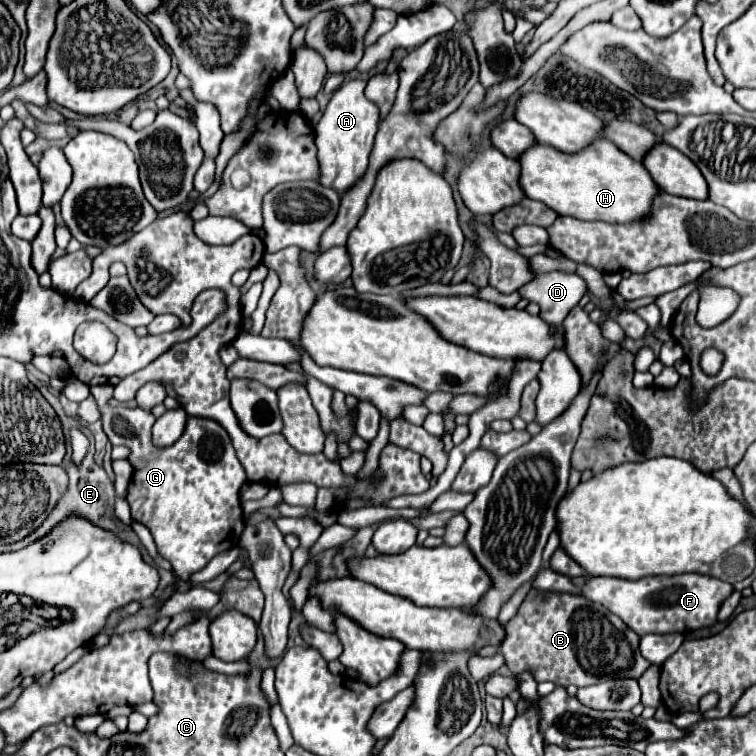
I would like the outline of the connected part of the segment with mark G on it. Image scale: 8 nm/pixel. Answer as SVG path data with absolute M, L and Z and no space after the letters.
M108 384L90 388L108 440L114 446L124 444L132 450L128 460L134 468L134 476L126 498L132 518L148 526L158 552L170 560L174 574L186 582L222 548L234 546L242 536L244 522L238 492L246 482L246 472L236 458L228 432L216 420L190 416L180 440L166 450L156 450L150 444L150 430L156 418L142 408L110 406L112 392L114 386Z

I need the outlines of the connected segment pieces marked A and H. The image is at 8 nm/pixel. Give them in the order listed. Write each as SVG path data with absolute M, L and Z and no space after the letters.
M350 80L342 84L330 98L318 126L314 128L314 142L318 146L320 162L320 184L346 192L368 168L368 156L374 144L374 134L378 132L378 106L364 96L366 80Z
M596 138L590 146L574 154L560 152L552 146L532 144L518 156L520 176L524 194L528 198L544 202L548 208L562 216L578 220L602 220L612 224L626 224L644 218L650 210L650 202L658 192L650 174L640 162L630 160L610 140Z

